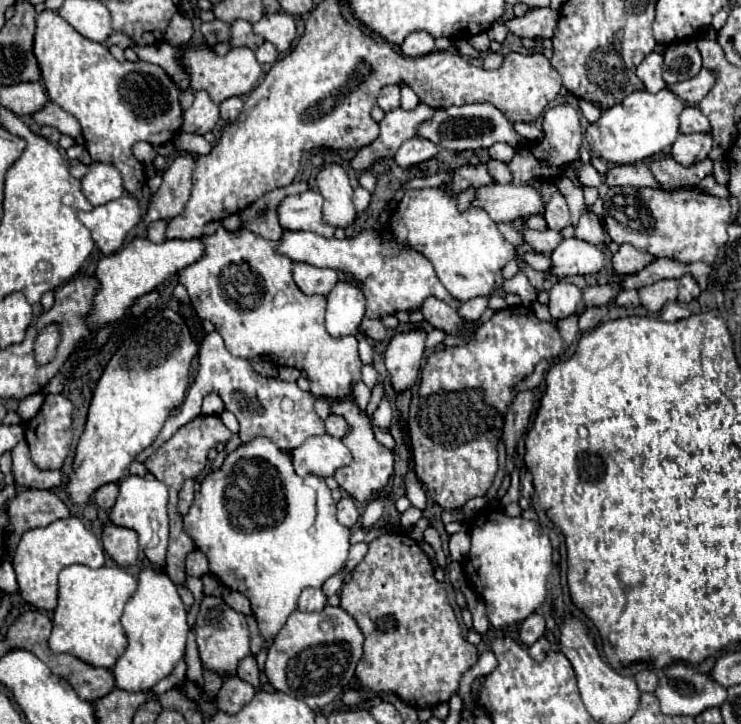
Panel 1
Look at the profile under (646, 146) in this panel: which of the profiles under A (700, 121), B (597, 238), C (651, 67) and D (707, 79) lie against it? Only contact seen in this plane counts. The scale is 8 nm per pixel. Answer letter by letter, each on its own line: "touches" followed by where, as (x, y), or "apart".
A: touches (678, 119)
B: apart
C: touches (652, 92)
D: touches (676, 96)

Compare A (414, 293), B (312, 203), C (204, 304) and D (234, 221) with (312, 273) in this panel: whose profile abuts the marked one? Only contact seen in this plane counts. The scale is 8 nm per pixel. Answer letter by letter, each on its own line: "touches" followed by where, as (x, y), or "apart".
A: touches (315, 266)
B: apart
C: touches (299, 287)
D: apart

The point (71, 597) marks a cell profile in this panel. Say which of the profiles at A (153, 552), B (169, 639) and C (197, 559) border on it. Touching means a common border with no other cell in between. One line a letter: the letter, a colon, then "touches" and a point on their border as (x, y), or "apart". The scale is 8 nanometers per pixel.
A: apart
B: touches (121, 623)
C: apart

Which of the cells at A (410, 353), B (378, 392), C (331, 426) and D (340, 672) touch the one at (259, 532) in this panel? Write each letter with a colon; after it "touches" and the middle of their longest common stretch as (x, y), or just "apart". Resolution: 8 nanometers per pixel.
A: apart
B: apart
C: apart
D: touches (280, 628)

